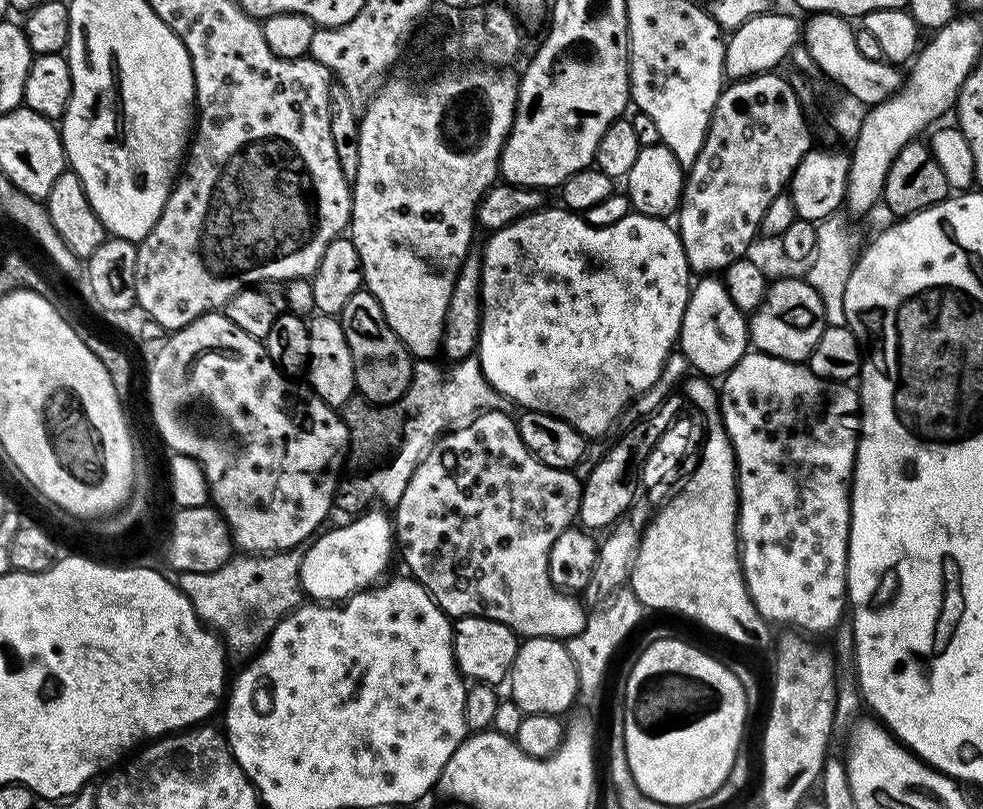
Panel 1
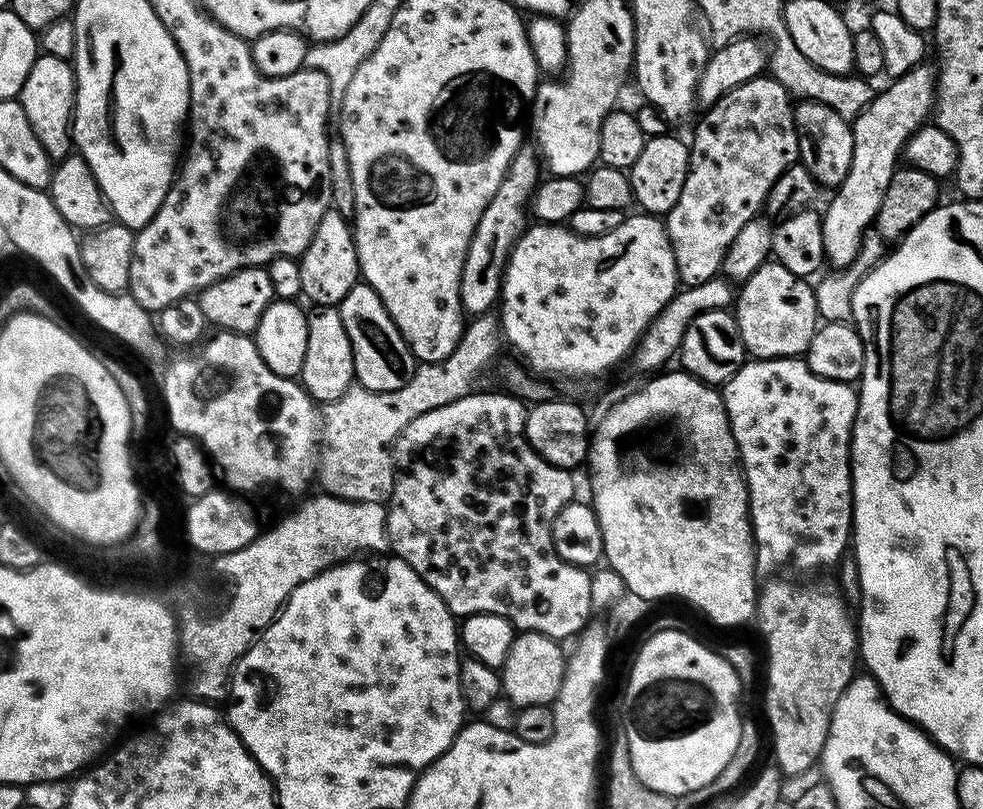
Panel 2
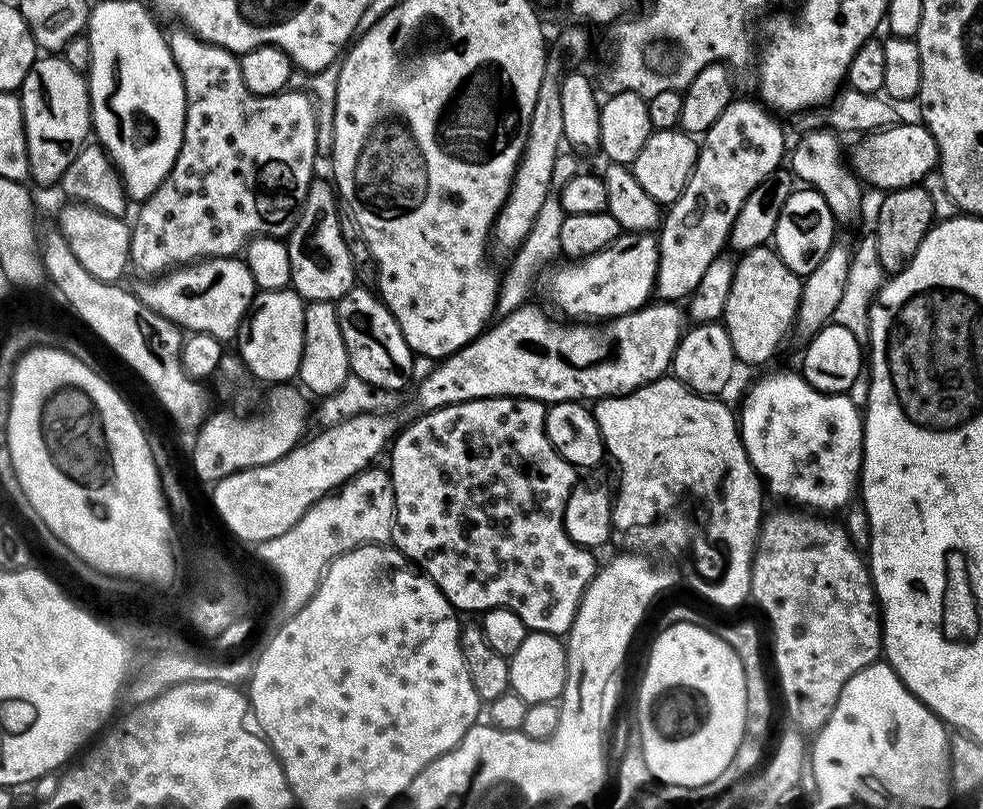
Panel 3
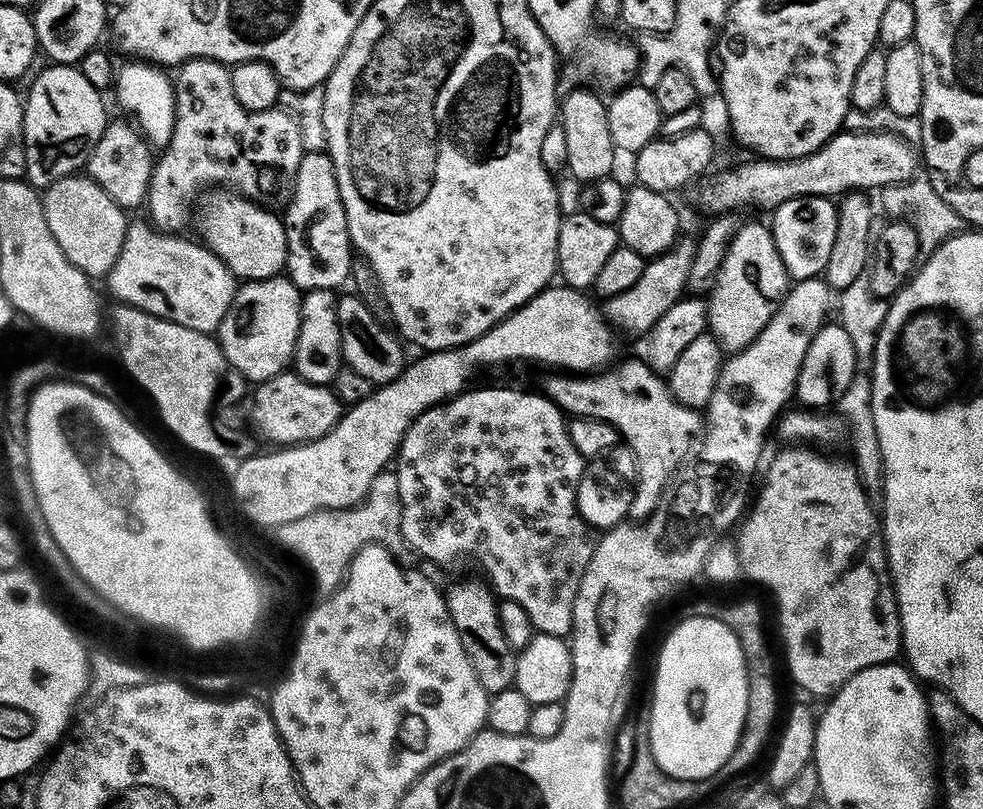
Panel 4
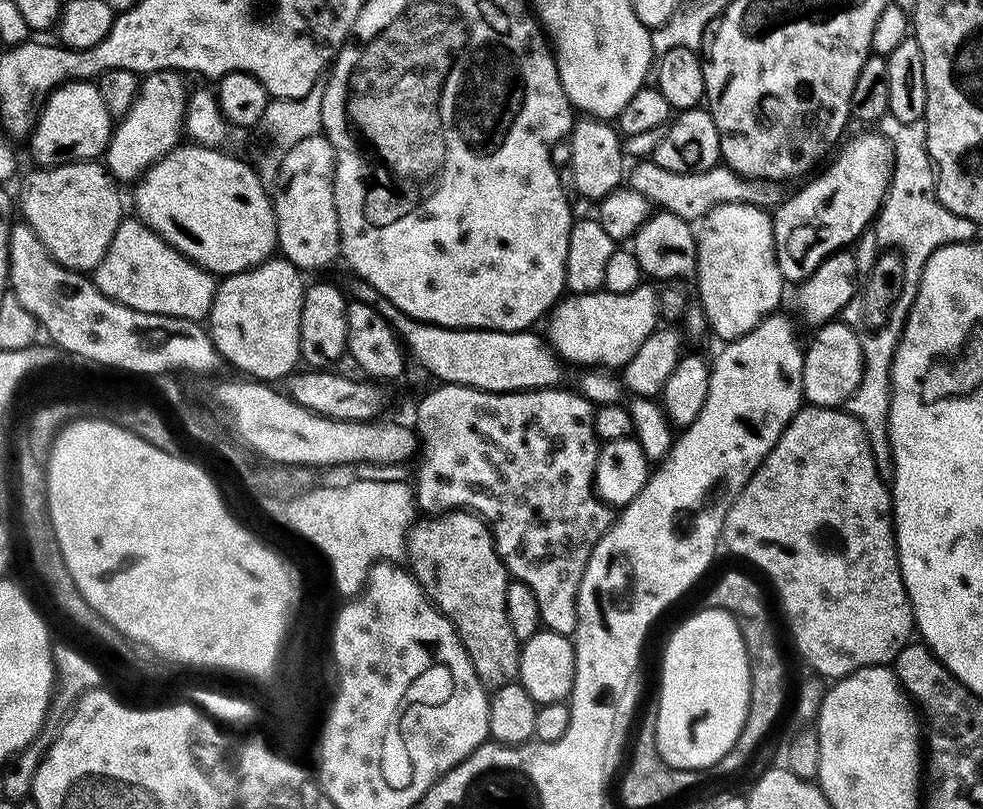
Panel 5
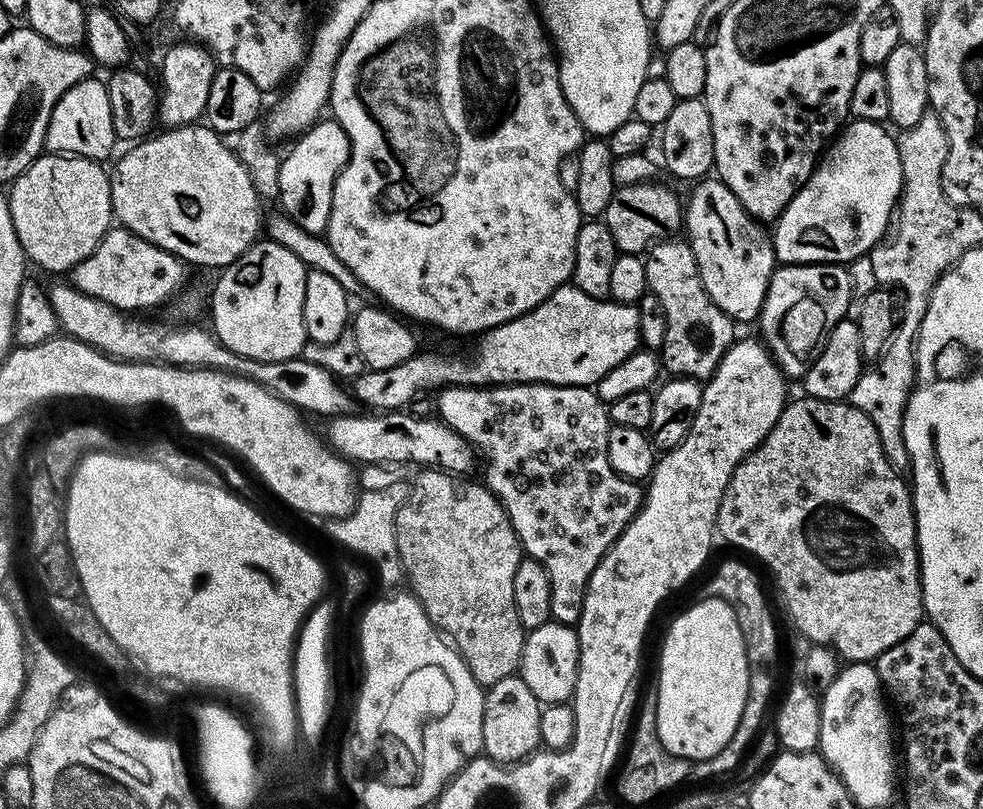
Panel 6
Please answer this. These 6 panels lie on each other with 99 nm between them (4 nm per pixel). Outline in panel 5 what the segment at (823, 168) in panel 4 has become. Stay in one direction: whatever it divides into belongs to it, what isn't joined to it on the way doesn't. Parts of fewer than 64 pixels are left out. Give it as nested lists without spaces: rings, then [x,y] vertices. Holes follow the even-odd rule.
[[[650,158],[639,161],[641,164],[631,165],[626,176],[627,187],[638,190],[642,198],[646,198],[649,205],[657,209],[678,214],[678,218],[689,222],[699,222],[704,219],[714,206],[722,206],[726,202],[746,202],[765,210],[772,210],[781,203],[781,185],[774,180],[747,180],[740,176],[733,168],[717,166],[710,170],[702,170],[694,174],[678,174],[674,170],[665,170]]]

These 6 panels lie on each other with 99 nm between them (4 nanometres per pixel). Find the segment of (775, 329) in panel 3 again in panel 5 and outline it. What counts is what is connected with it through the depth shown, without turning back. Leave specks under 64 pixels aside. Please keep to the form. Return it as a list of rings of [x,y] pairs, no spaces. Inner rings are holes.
[[[726,202],[722,206],[714,206],[714,210],[699,221],[694,273],[696,292],[700,295],[698,304],[704,309],[711,335],[721,336],[721,341],[737,340],[779,309],[776,307],[784,296],[786,281],[778,266],[772,222],[773,217],[765,209],[746,202]]]

